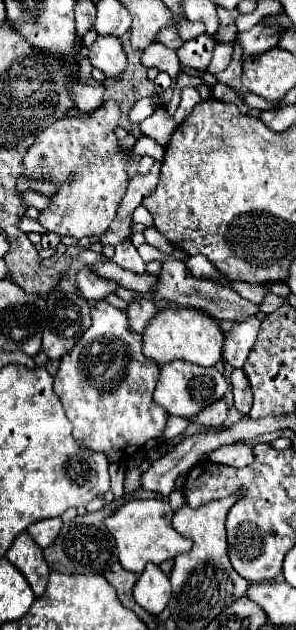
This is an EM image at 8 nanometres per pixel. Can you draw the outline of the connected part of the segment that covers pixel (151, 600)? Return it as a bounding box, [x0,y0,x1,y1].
[134,564,170,614]

